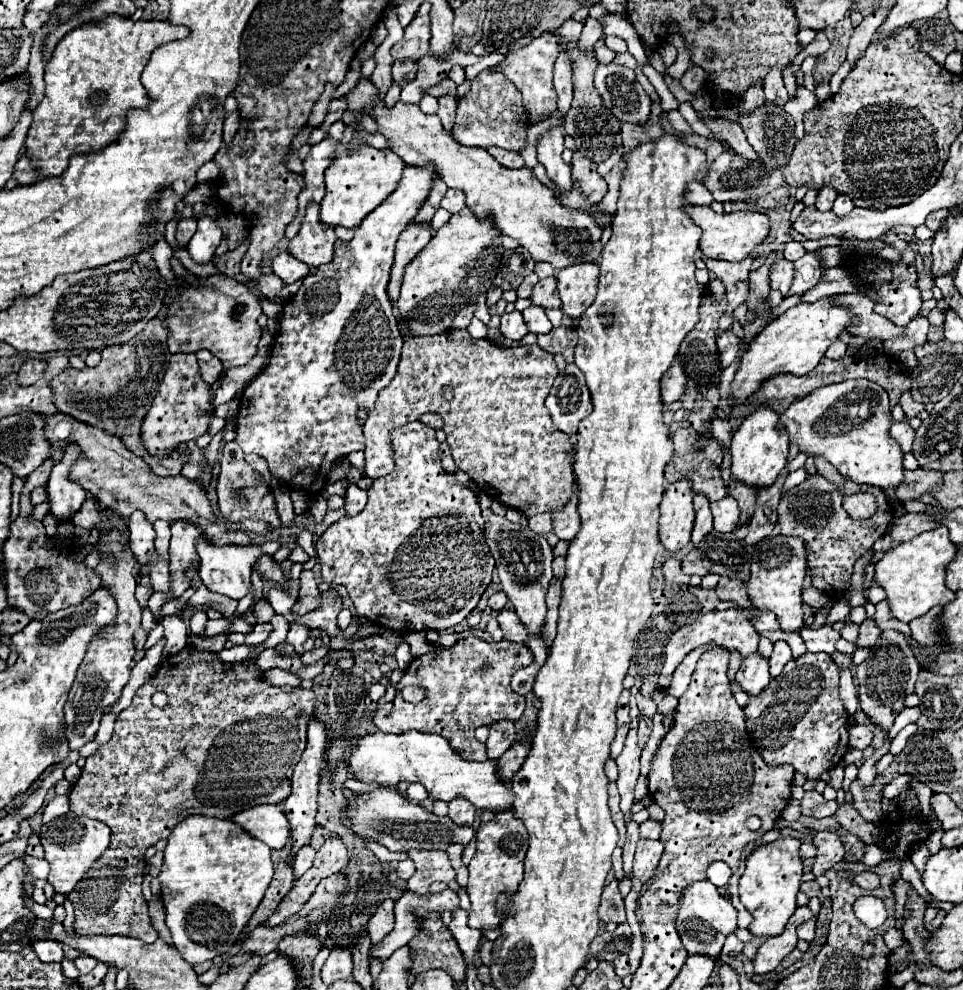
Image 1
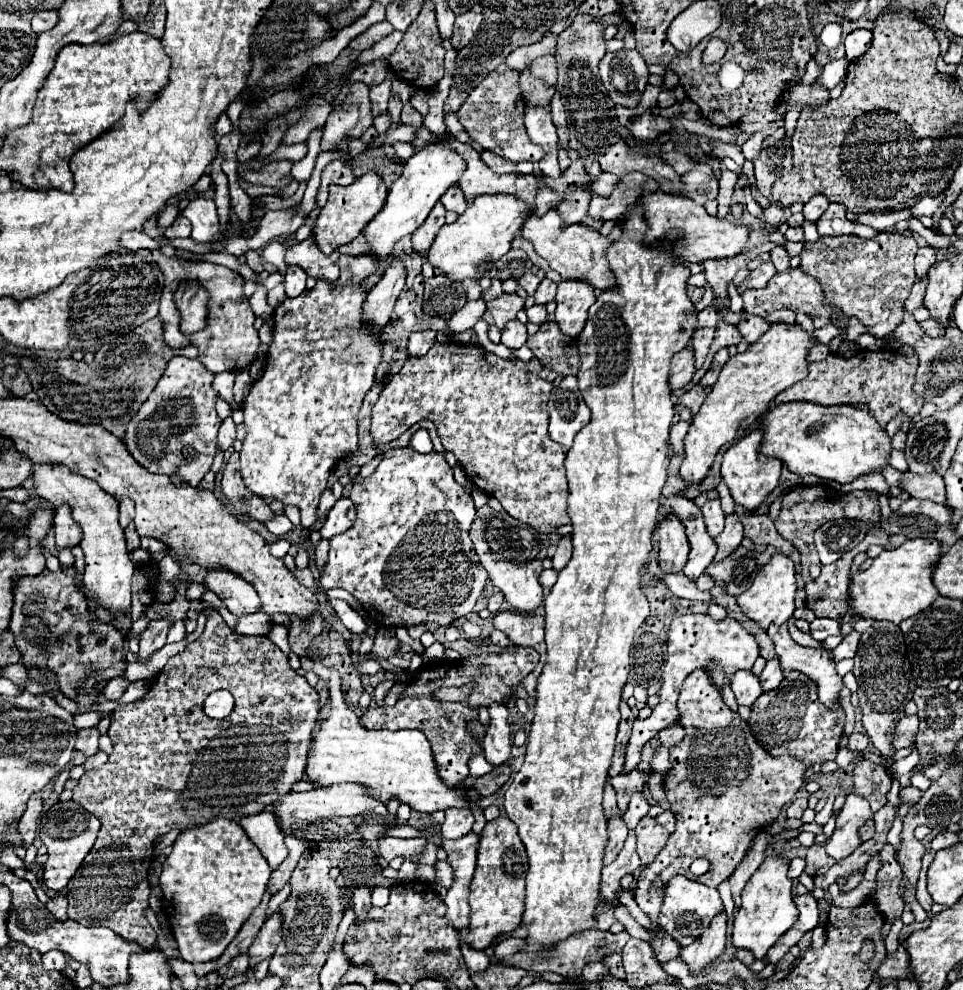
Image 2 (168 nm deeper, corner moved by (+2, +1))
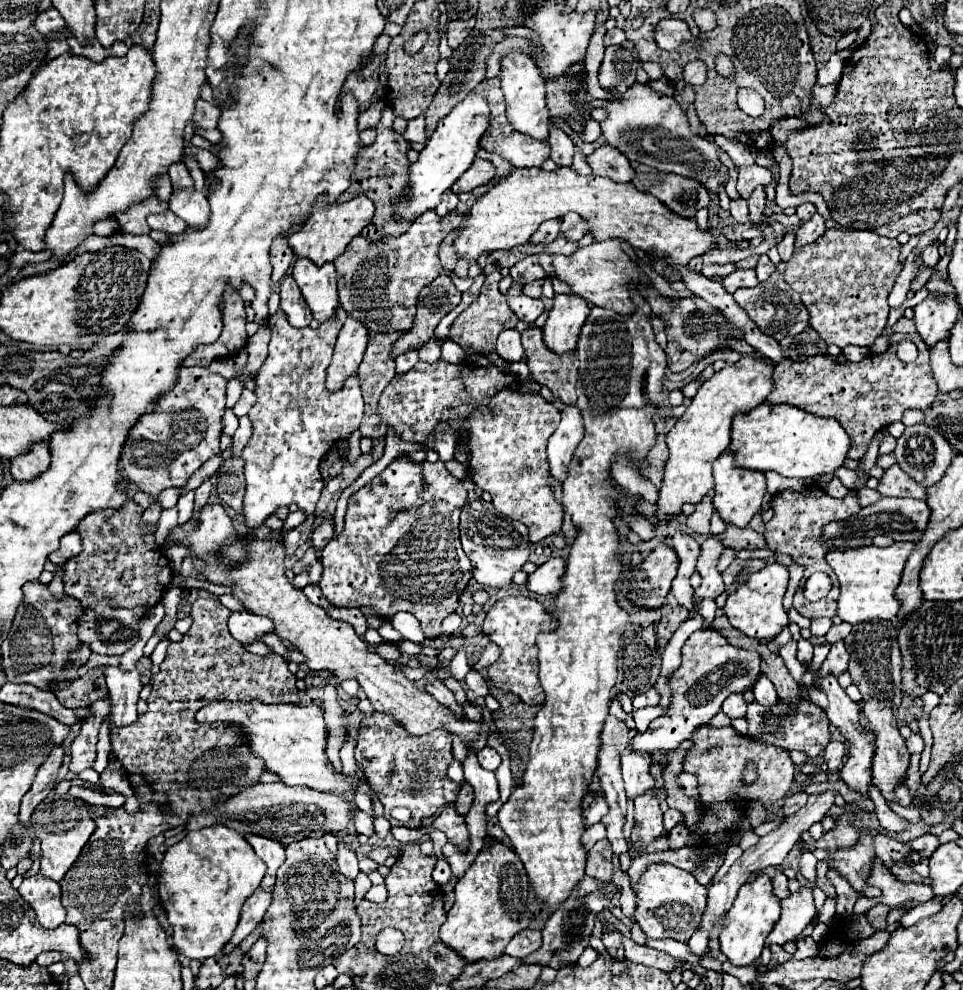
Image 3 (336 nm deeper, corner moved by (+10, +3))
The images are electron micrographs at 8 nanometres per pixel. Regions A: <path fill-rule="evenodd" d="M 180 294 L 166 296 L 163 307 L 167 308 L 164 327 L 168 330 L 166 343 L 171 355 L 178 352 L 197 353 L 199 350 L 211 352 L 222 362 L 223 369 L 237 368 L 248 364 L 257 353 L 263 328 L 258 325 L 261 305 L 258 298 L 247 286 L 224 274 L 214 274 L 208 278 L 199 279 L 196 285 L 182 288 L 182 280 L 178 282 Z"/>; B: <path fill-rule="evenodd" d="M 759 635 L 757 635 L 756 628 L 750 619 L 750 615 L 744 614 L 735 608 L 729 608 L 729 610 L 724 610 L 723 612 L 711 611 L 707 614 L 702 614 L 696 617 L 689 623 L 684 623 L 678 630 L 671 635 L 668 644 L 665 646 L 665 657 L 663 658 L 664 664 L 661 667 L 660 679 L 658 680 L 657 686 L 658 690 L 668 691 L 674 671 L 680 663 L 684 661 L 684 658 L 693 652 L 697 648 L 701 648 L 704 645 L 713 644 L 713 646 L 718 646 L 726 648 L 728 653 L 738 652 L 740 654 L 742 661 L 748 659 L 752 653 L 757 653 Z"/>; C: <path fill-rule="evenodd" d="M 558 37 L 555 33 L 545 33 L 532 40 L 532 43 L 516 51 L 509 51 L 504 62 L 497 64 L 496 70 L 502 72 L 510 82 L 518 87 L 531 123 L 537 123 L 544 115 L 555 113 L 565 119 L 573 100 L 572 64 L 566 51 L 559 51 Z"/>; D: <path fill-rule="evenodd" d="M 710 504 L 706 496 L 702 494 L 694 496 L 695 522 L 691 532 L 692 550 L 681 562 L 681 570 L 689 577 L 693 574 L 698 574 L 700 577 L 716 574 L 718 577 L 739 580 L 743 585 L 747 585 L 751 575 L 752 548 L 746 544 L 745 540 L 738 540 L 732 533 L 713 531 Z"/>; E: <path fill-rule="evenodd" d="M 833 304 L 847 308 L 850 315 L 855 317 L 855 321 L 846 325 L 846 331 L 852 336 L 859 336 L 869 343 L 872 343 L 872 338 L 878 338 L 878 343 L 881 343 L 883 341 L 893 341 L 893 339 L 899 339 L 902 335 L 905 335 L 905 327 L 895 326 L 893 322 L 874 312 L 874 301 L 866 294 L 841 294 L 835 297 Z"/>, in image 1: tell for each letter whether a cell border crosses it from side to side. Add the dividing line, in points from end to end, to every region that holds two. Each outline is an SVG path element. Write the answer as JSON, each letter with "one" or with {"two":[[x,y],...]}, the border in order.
{"A":"one","B":"one","C":{"two":[[560,52],[555,59],[552,69],[552,86],[556,94],[557,112]]},"D":{"two":[[713,531],[702,541],[692,550]]},"E":"one"}

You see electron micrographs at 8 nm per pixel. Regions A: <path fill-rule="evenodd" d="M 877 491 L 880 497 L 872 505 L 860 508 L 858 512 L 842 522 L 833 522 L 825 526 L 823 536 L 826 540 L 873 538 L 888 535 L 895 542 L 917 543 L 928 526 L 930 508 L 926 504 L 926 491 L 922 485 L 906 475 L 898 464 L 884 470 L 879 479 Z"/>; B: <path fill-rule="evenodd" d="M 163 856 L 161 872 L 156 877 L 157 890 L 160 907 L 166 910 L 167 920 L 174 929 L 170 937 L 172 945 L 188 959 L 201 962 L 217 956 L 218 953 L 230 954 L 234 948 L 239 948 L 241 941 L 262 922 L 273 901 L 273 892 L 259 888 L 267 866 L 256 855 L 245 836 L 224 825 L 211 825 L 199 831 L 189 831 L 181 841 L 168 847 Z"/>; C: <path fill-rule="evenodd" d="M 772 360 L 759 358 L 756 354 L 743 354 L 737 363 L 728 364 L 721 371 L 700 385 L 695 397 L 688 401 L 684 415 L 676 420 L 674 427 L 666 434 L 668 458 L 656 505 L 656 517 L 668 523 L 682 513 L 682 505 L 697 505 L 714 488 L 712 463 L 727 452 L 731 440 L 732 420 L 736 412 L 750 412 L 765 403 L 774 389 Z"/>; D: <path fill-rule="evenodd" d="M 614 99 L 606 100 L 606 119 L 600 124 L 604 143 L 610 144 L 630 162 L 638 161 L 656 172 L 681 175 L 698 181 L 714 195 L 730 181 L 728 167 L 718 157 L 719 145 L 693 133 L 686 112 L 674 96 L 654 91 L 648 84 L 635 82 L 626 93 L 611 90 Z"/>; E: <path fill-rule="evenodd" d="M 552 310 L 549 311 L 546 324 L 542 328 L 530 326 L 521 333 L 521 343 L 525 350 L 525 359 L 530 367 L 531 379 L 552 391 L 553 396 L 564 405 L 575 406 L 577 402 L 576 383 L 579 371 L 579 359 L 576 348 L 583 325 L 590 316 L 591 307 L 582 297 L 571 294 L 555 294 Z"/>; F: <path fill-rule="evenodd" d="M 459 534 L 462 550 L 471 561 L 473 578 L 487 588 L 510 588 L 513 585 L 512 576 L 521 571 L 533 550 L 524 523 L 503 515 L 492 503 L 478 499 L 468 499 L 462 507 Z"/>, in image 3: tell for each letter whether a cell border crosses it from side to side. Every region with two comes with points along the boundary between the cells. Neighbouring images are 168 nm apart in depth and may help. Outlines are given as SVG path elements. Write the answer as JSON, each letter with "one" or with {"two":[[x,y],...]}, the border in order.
{"A":{"two":[[880,496],[910,497],[924,500]]},"B":{"two":[[259,888],[243,903],[237,925],[231,937],[221,949],[222,951]]},"C":"one","D":"one","E":{"two":[[541,328],[542,340],[552,351],[557,354],[571,350],[574,351]]},"F":"one"}

